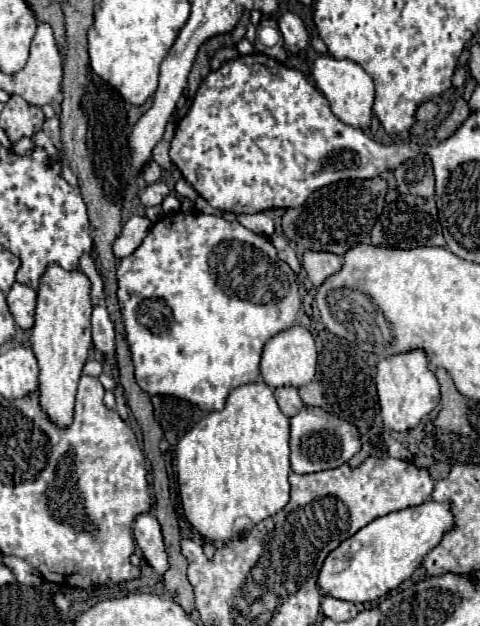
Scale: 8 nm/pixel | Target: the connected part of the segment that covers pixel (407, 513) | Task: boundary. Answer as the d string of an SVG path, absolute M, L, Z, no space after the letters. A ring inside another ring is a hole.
M425 500L419 506L409 506L375 518L357 534L335 548L319 572L319 588L347 602L369 602L385 596L389 590L401 586L421 566L427 552L431 552L443 536L455 528L455 516L449 502Z

